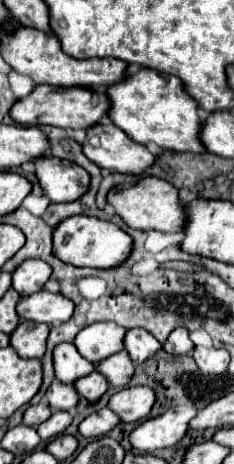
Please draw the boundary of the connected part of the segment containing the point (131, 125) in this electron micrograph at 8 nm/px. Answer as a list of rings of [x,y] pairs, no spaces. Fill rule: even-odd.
[[[130,66],[130,76],[126,76],[122,84],[114,84],[114,88],[106,88],[106,94],[110,96],[108,118],[120,126],[134,142],[156,142],[162,150],[204,152],[204,146],[198,138],[202,124],[198,118],[198,104],[184,92],[182,82],[176,76],[150,68],[138,68],[134,72],[134,66]]]

